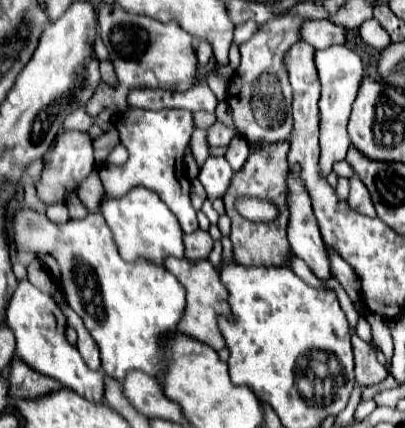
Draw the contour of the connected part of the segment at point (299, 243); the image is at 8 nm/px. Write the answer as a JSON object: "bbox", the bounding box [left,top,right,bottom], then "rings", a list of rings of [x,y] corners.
{"bbox":[287,168,329,278],"rings":[[[291,168],[287,174],[289,188],[289,228],[287,238],[291,252],[305,260],[305,264],[315,272],[317,278],[329,278],[329,258],[321,232],[317,228],[317,218],[313,216],[313,206],[309,194],[305,194],[305,184],[297,176],[297,168]]]}

